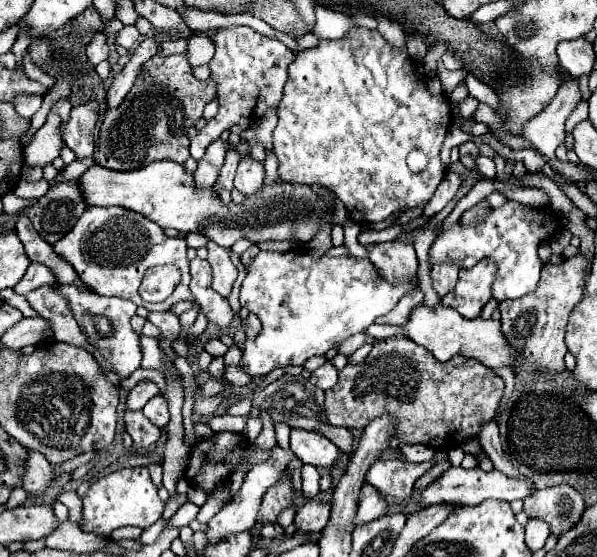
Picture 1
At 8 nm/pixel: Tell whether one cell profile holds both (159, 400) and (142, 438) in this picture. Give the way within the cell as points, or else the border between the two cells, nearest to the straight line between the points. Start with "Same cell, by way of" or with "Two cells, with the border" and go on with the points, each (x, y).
Two cells, with the border (142, 410), (145, 417), (152, 424), (163, 429)

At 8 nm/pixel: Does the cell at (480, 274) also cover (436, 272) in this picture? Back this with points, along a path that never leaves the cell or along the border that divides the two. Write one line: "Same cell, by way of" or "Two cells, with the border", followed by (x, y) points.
Two cells, with the border (442, 300), (443, 297), (446, 297), (455, 288), (455, 285), (458, 281), (458, 274), (460, 270)

